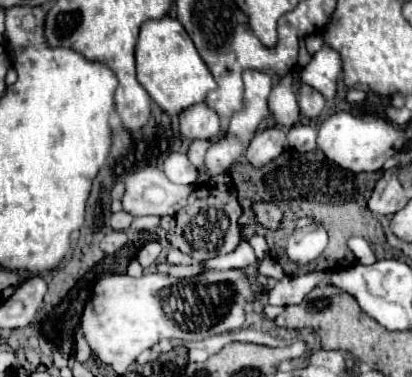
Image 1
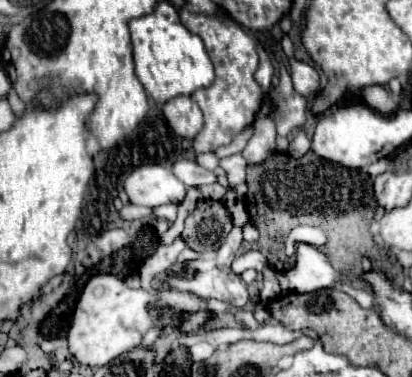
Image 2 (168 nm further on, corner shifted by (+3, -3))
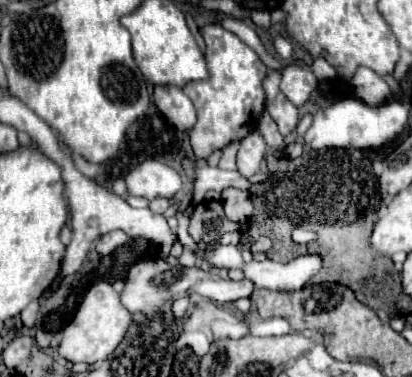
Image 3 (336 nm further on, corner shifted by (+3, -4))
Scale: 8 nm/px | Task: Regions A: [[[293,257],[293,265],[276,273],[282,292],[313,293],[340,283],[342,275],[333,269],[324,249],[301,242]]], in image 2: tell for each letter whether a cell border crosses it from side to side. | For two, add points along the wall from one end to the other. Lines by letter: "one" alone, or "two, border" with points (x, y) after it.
A: one

